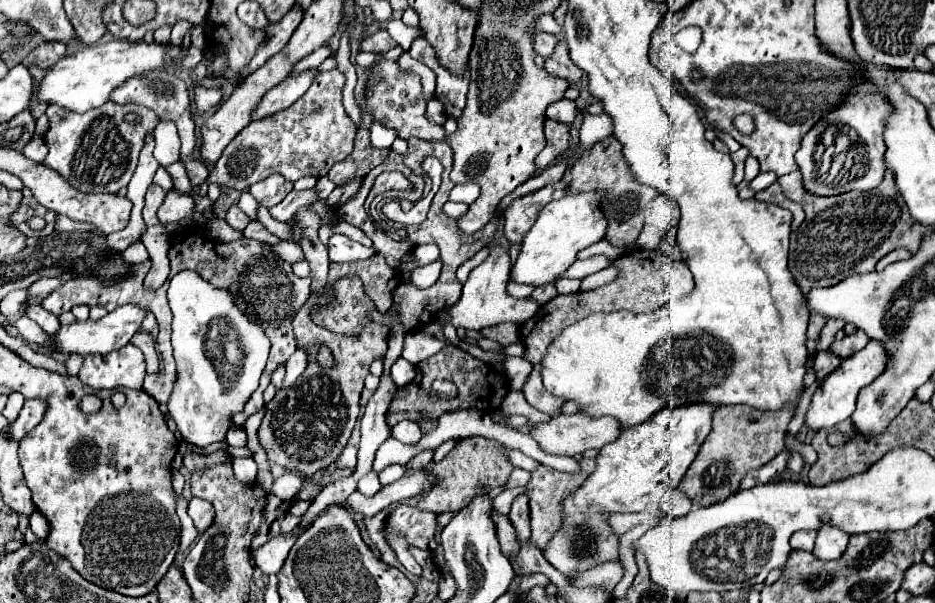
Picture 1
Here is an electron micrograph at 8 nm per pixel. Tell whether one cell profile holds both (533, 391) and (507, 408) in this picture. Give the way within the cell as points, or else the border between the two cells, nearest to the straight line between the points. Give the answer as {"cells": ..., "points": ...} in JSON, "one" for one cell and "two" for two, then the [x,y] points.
{"cells":"two","points":[[521,392],[532,407],[553,418]]}

